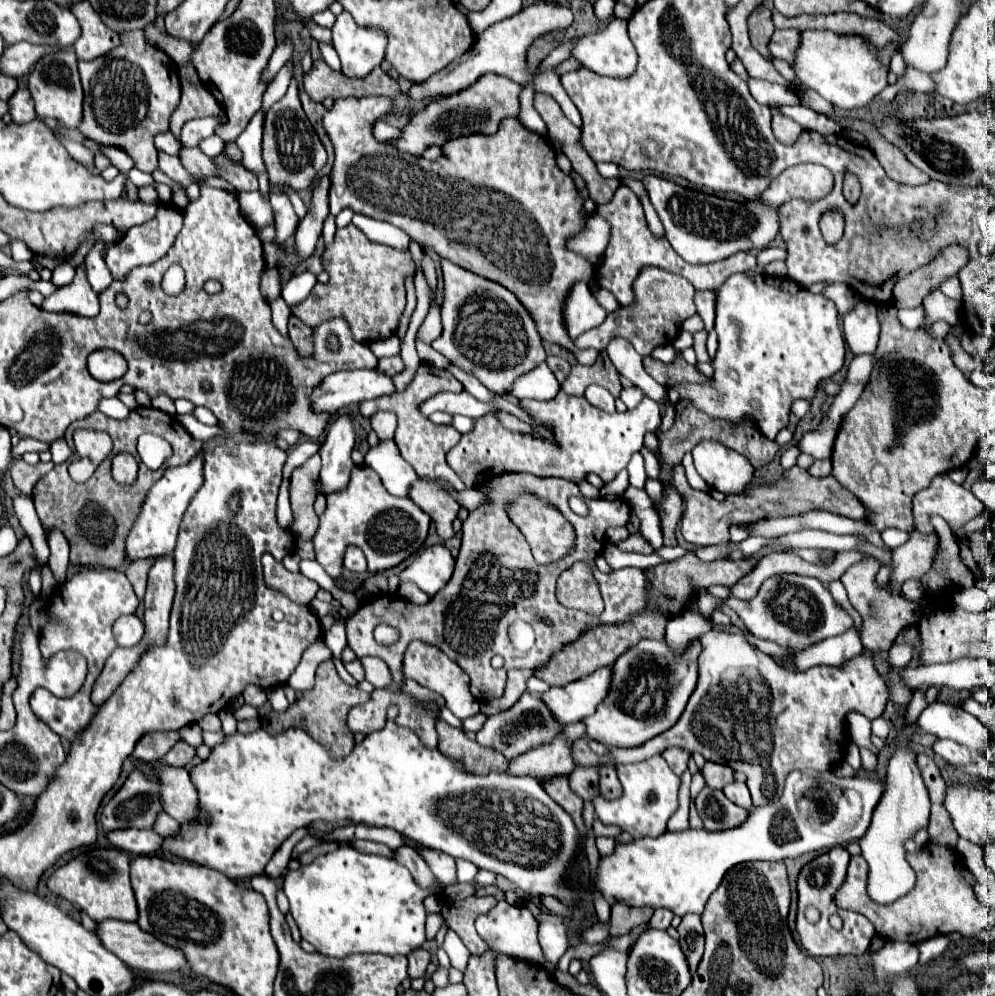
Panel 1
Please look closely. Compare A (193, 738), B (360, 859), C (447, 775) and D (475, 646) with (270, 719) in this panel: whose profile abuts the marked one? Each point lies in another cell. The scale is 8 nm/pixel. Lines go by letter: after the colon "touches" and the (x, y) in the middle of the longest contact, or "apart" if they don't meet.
A: apart
B: apart
C: touches (313, 737)
D: touches (348, 713)

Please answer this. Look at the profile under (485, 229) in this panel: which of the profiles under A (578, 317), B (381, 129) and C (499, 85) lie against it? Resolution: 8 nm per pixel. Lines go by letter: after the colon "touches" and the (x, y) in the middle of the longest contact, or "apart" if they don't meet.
A: touches (561, 307)
B: touches (377, 138)
C: touches (480, 133)

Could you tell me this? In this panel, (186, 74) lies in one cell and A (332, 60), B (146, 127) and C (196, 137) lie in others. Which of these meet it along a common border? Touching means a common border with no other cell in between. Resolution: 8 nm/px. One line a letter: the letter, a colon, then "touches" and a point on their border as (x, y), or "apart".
A: apart
B: touches (179, 97)
C: touches (195, 118)

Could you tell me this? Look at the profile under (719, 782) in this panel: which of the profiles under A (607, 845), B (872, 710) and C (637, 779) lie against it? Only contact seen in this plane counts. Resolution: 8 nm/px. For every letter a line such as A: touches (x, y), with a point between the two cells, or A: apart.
A: apart
B: touches (721, 764)
C: apart

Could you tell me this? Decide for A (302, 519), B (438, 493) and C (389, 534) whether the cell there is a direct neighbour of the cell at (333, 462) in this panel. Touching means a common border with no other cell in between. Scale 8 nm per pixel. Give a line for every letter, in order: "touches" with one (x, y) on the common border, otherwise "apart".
A: touches (319, 472)
B: apart
C: touches (347, 484)

